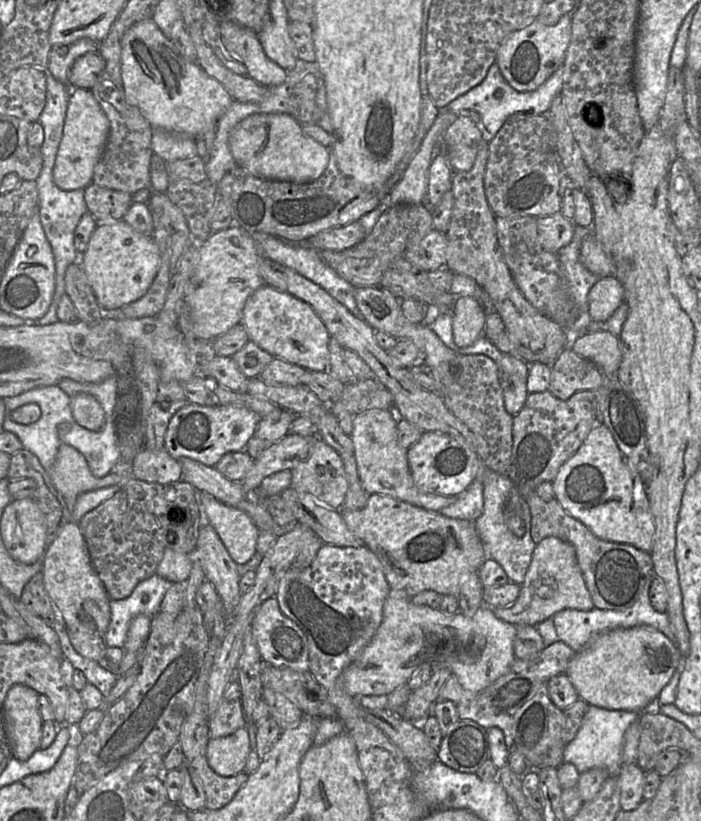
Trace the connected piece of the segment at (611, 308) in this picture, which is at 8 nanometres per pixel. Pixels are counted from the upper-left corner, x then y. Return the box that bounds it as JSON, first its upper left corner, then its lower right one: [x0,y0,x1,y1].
[588,276,623,321]

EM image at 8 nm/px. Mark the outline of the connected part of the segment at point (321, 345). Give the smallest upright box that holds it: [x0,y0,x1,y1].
[240,285,331,371]

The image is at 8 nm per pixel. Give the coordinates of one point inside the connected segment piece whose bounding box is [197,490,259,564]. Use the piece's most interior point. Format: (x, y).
(237, 531)

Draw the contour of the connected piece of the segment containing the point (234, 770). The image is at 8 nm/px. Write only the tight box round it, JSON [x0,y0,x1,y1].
[206,727,250,777]

